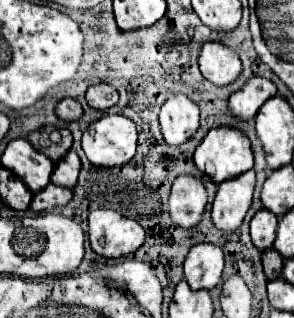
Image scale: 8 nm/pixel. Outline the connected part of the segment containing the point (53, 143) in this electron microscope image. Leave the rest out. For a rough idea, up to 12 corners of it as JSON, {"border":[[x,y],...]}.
{"border":[[40,127],[28,135],[36,151],[60,161],[72,147],[66,127]]}

